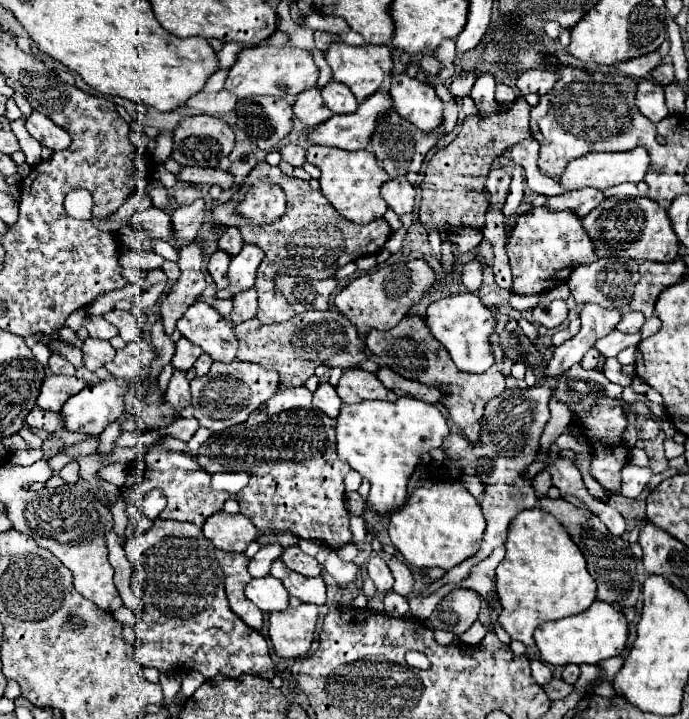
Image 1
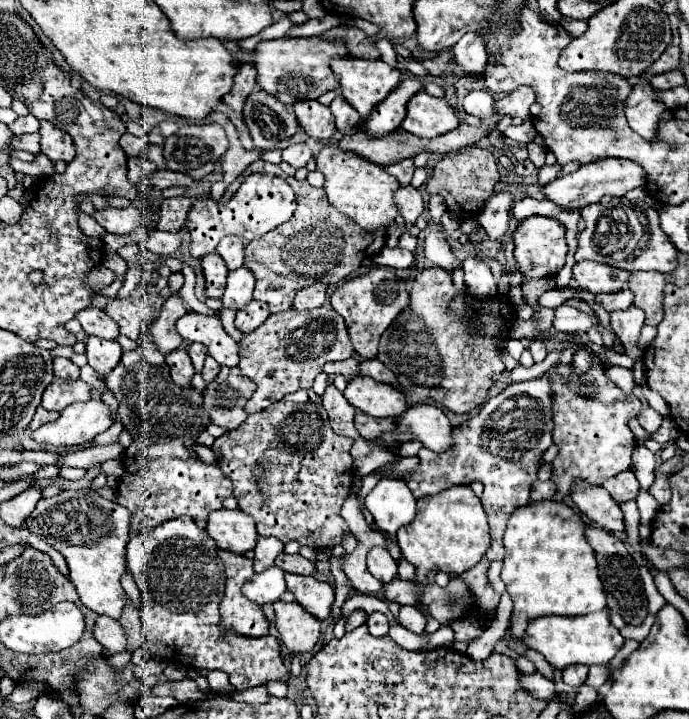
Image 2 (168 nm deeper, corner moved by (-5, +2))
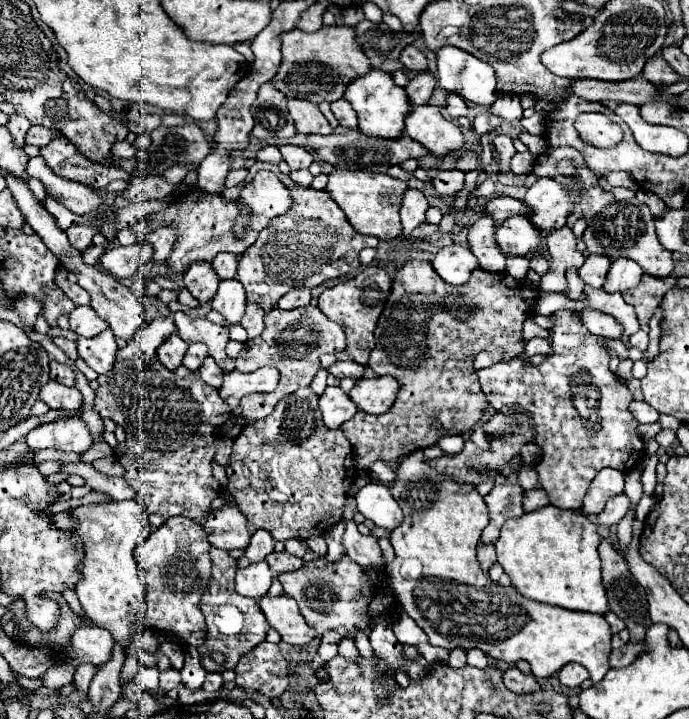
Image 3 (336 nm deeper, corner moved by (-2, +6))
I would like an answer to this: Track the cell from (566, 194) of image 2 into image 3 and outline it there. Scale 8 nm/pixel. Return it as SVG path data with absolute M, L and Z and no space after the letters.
M538 179L524 195L522 203L532 209L530 223L542 233L552 233L566 225L566 217L580 201L580 193L564 191L554 179Z

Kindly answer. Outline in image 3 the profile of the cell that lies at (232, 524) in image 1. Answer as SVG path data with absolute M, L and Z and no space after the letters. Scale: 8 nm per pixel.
M224 505L212 511L204 523L206 539L212 547L218 549L246 549L250 541L246 517L240 513L236 505Z

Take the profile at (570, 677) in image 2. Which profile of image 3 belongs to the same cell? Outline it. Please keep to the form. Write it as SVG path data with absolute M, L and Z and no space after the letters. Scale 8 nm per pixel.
M570 663L570 665L564 665L558 673L558 679L564 687L580 687L582 681L586 681L590 675L586 671L586 667L578 665L578 663Z

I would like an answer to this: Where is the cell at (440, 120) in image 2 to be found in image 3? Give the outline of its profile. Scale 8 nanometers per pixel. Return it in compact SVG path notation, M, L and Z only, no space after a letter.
M432 105L414 107L414 113L406 117L406 133L436 159L444 159L466 143L458 125L446 121L440 109Z

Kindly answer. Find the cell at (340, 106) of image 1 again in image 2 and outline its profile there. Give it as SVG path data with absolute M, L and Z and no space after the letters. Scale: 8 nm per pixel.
M337 95L337 97L333 99L333 103L329 105L329 109L333 111L337 129L339 129L343 135L349 135L349 133L353 133L353 131L357 129L361 117L357 117L357 111L355 111L341 95Z

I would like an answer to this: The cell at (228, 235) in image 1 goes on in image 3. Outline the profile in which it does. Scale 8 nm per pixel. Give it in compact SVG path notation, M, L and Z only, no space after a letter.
M220 253L212 261L212 267L214 267L218 279L234 279L236 277L236 265L238 265L238 257L234 257L230 253Z

